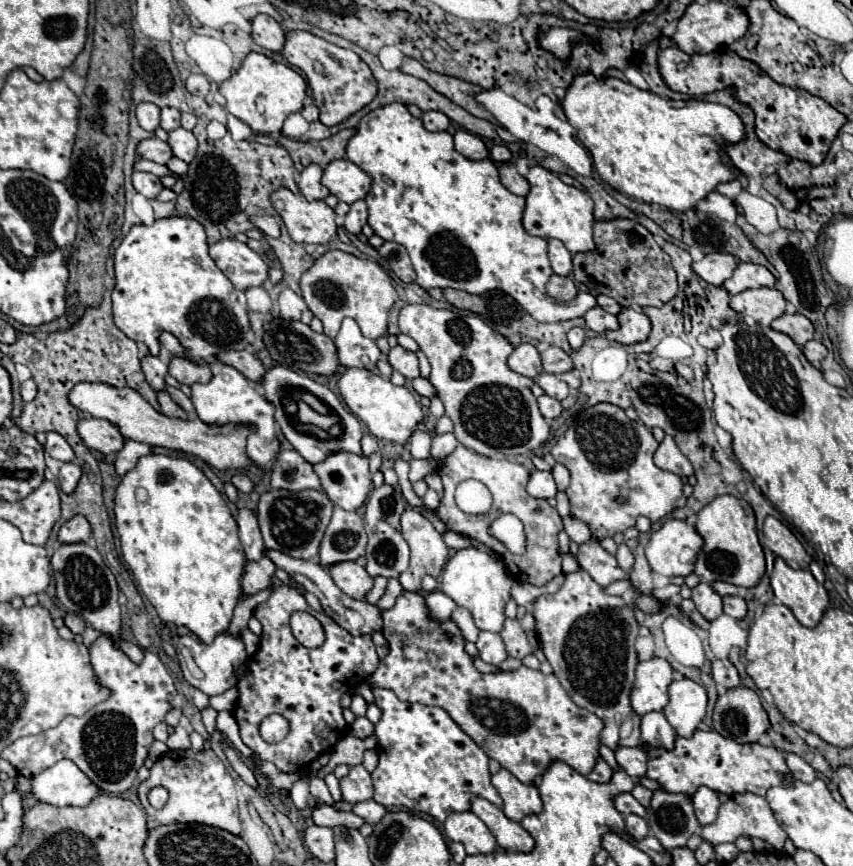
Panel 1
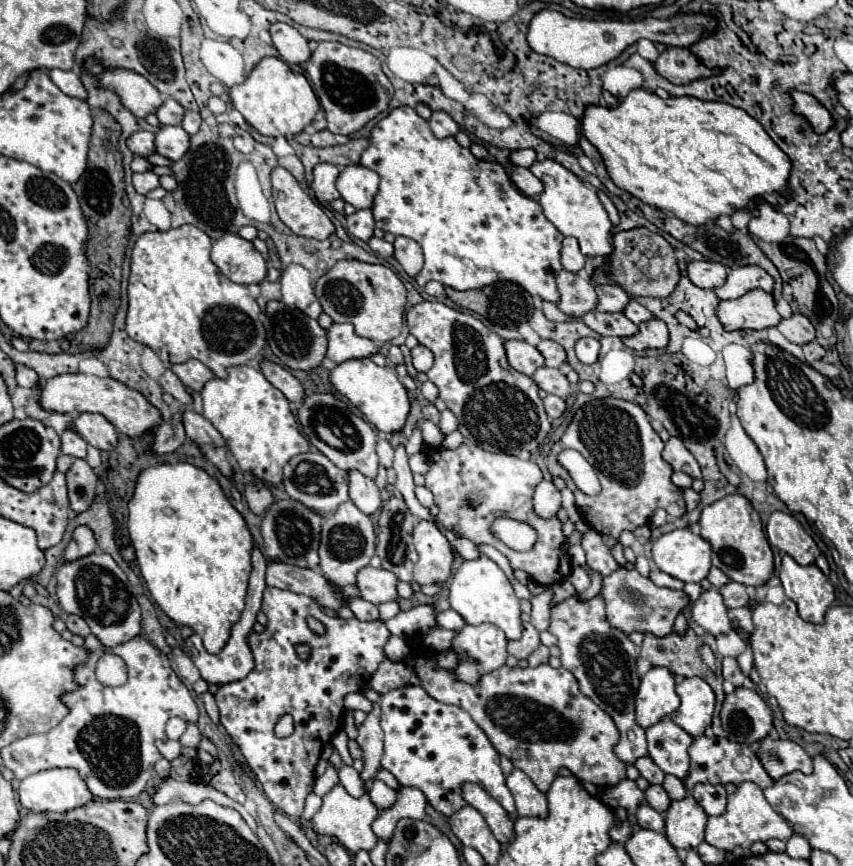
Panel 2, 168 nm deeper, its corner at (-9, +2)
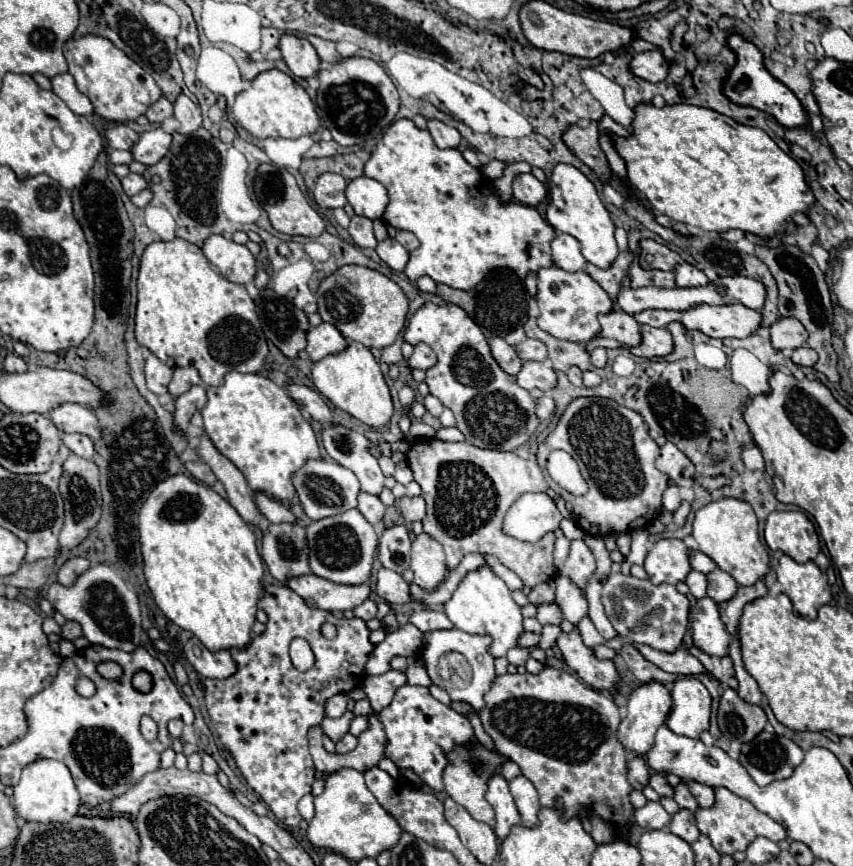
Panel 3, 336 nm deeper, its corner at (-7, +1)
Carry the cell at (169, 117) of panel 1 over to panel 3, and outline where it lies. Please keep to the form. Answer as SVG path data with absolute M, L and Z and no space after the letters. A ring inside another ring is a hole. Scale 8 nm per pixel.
M164 96L146 110L146 118L148 118L150 122L162 122L162 120L168 118L168 116L172 116L172 104L170 104Z

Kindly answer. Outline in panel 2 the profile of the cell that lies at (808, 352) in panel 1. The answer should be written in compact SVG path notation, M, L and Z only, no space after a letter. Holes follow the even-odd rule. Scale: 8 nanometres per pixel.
M816 341L806 343L802 349L804 349L804 357L806 357L808 363L812 363L812 361L816 361L816 359L822 359L822 357L826 355L826 349L824 349L820 343L816 343Z

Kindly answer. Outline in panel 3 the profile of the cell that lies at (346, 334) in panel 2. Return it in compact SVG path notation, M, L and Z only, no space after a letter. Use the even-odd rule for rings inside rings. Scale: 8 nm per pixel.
M326 322L312 326L306 332L306 354L316 362L322 360L326 354L336 354L338 350L346 348L346 340L338 330Z

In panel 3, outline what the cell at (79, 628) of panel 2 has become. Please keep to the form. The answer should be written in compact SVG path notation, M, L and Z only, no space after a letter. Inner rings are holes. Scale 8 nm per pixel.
M66 622L62 626L62 638L64 640L76 640L82 636L82 628L78 626L78 622Z

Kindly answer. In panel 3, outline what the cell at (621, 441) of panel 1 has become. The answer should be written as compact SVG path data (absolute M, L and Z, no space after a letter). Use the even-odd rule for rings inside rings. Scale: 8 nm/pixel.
M576 398L568 404L560 416L558 426L548 434L544 442L550 450L566 450L580 466L588 484L588 492L580 498L556 488L546 476L546 482L564 500L572 502L572 512L578 526L588 536L614 536L644 528L662 510L662 492L668 488L668 478L654 462L658 458L658 444L650 438L642 416L626 406L606 398Z

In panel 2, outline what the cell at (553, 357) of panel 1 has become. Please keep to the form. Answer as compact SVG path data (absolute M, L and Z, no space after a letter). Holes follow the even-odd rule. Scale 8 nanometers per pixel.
M540 341L536 347L544 355L548 367L560 367L562 363L566 363L566 351L564 351L564 347L560 343L556 343L556 341Z

